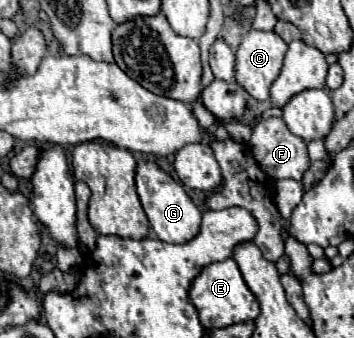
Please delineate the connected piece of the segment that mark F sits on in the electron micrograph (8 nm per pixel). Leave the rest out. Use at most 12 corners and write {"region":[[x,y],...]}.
{"region":[[281,117],[259,119],[249,141],[259,167],[301,179],[307,143]]}

